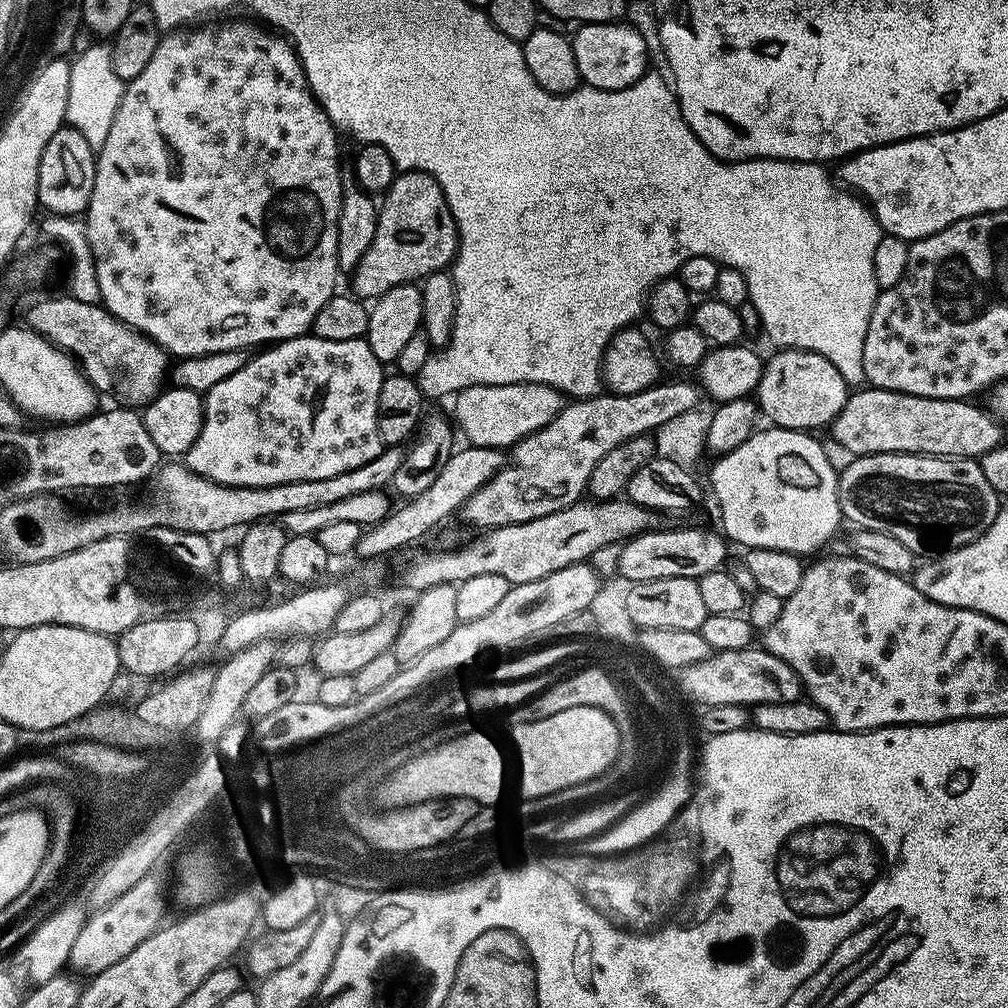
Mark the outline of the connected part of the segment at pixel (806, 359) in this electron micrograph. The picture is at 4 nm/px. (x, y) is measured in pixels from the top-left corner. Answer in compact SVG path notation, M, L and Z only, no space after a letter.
M786 348L773 351L773 356L763 361L763 372L760 384L754 391L755 399L761 413L769 416L771 423L777 428L791 428L801 430L816 430L831 425L832 421L842 410L850 395L850 385L838 374L834 362L830 362L817 352L804 352L801 348Z

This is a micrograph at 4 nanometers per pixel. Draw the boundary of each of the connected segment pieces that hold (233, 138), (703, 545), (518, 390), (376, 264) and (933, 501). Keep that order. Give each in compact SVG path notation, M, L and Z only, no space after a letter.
M228 20L225 24L212 23L216 22L204 22L199 26L165 35L158 50L154 50L154 58L150 58L150 63L142 70L142 74L125 83L110 134L96 152L94 190L90 194L88 211L82 220L90 242L90 254L94 254L100 304L123 324L129 324L137 332L150 337L172 358L239 352L303 336L311 329L318 310L322 310L322 306L326 306L326 302L337 291L336 223L340 217L342 191L340 148L336 145L338 133L314 98L304 67L296 56L296 49L287 39L267 31L259 32L255 23L247 24L244 20Z
M664 528L661 532L639 532L619 545L616 571L636 584L658 578L690 578L700 581L706 574L721 571L728 556L729 541L715 528Z
M479 384L464 388L453 402L456 420L473 447L503 449L548 425L563 408L564 396L548 384Z
M400 172L392 179L391 186L379 201L376 233L364 257L356 263L351 273L351 291L360 298L379 298L383 292L389 292L391 288L396 288L400 284L420 282L432 272L445 271L457 255L458 225L448 210L448 203L444 200L444 192L440 189L439 182L427 172Z
M879 452L873 456L857 456L847 461L849 464L839 473L839 506L845 521L856 528L866 530L882 530L882 534L890 534L890 538L898 538L898 542L905 544L913 554L939 554L949 548L961 548L974 542L994 522L1002 503L1000 493L986 482L979 463L972 458L949 458L946 456L918 456L915 452Z

